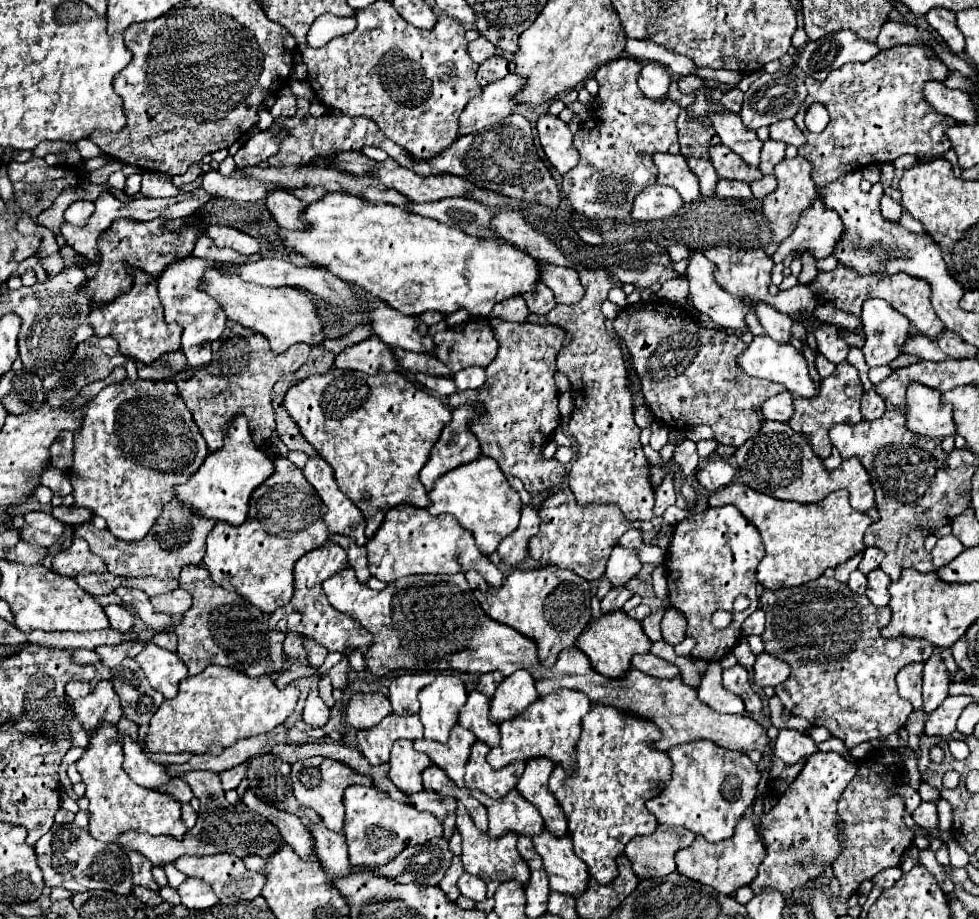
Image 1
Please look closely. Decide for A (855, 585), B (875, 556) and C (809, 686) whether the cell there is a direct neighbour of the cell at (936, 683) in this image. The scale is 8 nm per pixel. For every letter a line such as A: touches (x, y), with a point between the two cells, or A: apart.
A: apart
B: apart
C: touches (929, 656)

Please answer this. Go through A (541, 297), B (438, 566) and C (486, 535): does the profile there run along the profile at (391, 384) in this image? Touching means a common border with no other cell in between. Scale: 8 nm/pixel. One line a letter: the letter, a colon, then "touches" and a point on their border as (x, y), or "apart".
A: apart
B: touches (390, 509)
C: touches (429, 500)

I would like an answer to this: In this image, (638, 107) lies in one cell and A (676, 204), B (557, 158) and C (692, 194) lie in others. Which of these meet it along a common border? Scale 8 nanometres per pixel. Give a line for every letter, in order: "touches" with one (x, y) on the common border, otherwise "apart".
A: touches (637, 195)
B: touches (578, 154)
C: touches (654, 164)

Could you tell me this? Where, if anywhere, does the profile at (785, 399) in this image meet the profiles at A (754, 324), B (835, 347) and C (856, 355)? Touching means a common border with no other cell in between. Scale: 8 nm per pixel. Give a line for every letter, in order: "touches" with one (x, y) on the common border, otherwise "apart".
A: apart
B: apart
C: apart

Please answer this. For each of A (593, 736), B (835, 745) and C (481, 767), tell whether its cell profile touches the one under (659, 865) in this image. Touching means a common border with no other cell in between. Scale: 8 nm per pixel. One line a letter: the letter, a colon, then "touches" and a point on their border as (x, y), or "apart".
A: touches (638, 835)
B: apart
C: apart

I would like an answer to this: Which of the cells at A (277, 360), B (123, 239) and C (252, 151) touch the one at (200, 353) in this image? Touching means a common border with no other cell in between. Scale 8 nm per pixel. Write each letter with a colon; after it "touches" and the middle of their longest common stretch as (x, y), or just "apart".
A: touches (210, 347)
B: touches (171, 262)
C: apart

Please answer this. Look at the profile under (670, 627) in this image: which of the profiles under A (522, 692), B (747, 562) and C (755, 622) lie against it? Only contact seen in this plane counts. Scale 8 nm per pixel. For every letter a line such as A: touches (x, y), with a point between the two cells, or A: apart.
A: apart
B: touches (682, 614)
C: apart

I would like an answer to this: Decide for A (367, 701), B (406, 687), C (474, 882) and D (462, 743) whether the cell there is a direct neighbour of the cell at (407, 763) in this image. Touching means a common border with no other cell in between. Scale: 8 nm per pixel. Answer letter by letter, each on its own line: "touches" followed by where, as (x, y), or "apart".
A: apart
B: apart
C: apart
D: touches (422, 751)

